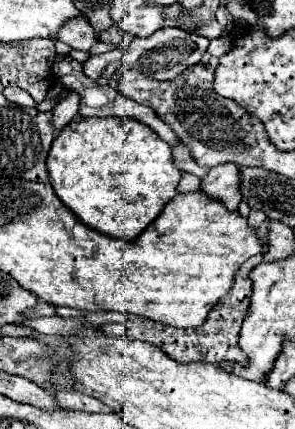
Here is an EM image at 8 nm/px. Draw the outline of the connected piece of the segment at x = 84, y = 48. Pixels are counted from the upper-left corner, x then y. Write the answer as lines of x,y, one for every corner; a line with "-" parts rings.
69,20
69,24
65,24
65,28
61,28
61,36
57,36
61,42
69,44
73,50
81,50
81,52
91,52
91,48
99,42
95,38
95,30
91,28
91,24
85,24
83,20

